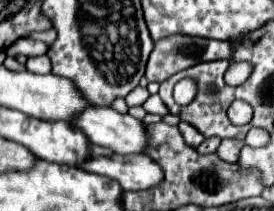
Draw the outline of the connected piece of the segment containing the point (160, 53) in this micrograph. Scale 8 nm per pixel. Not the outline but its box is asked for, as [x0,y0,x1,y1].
[146,35,232,81]

